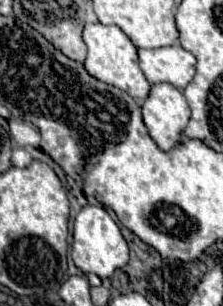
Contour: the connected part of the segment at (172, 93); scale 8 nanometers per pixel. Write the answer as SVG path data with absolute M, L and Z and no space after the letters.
M155 84L141 110L145 126L161 150L167 152L183 142L183 130L191 120L191 108L181 90L171 84Z

